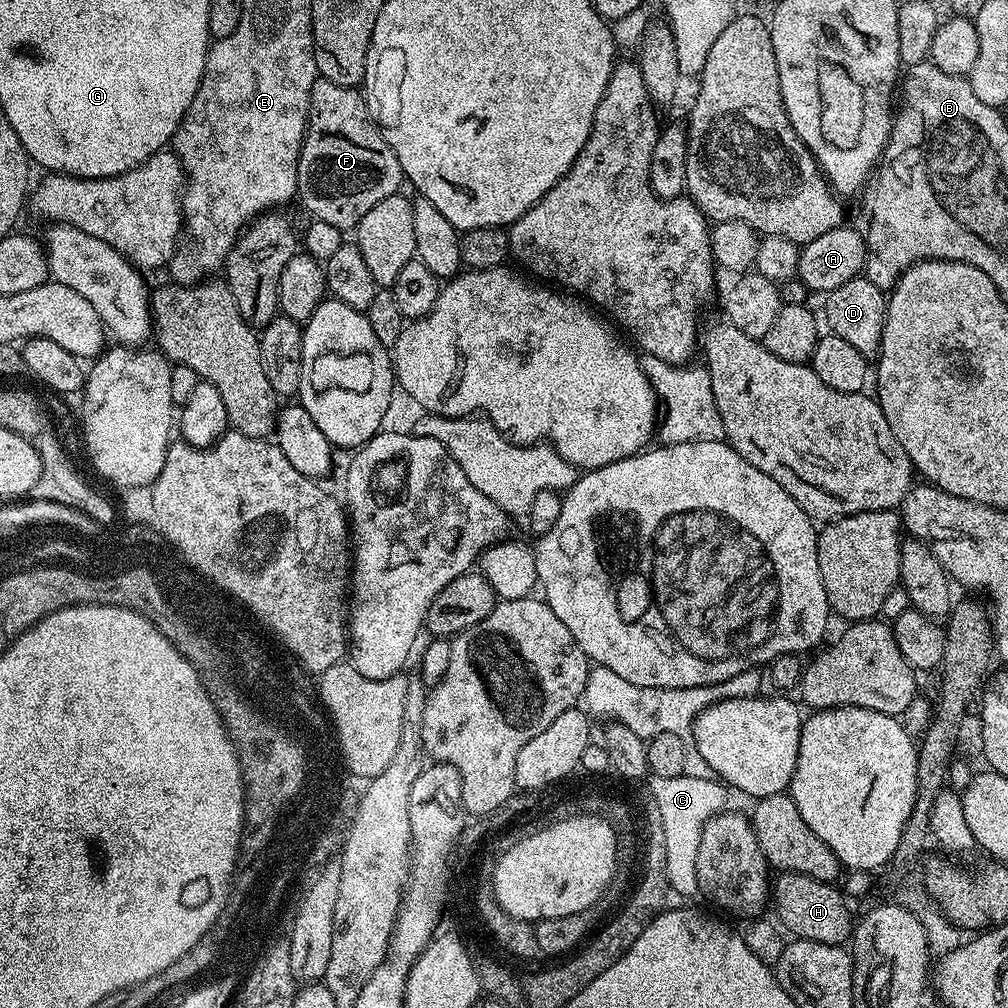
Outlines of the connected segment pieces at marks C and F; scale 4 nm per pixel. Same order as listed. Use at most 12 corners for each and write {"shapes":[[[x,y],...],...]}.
{"shapes":[[[656,778],[668,870],[681,898],[700,892],[704,824],[729,807],[716,778]],[[318,78],[298,162],[312,220],[356,224],[406,177],[368,101]]]}

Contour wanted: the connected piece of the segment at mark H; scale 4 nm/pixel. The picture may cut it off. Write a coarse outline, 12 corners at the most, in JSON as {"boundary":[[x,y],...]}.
{"boundary":[[774,880],[775,919],[795,939],[843,945],[852,904],[835,883]]}

